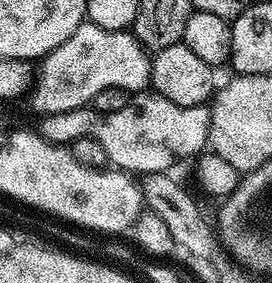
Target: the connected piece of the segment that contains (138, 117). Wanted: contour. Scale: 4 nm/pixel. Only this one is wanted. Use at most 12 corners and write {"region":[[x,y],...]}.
{"region":[[145,90],[122,110],[50,112],[52,144],[94,138],[129,174],[208,144],[211,111]]}

